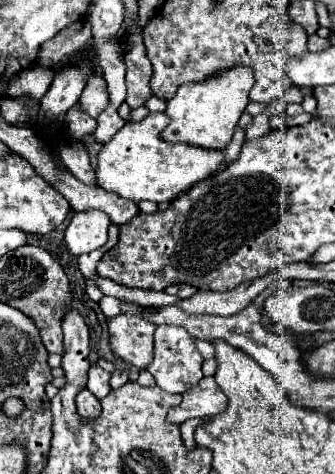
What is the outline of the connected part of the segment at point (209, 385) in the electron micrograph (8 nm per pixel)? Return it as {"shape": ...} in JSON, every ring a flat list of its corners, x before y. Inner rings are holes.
{"shape":[[204,376,198,386,190,388,190,392,184,394,184,400,178,408,172,408,168,412,168,420,172,424,182,424,190,418,204,418,204,416,216,416,226,408,226,396,220,388,216,388,216,382,212,376]]}

